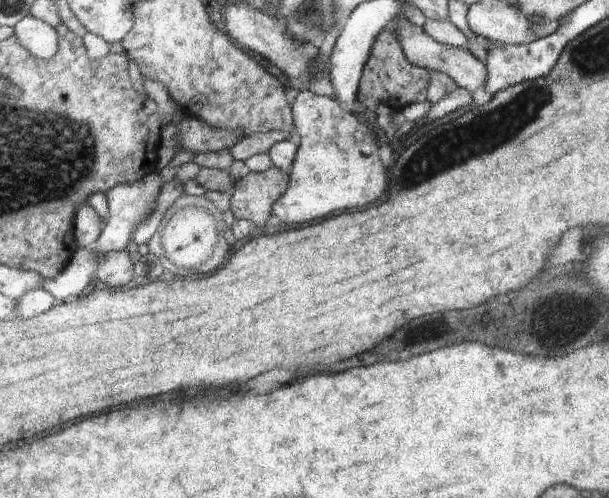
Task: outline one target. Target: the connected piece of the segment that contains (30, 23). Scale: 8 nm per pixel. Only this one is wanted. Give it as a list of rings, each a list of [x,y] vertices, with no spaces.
[[[33,16],[25,17],[17,26],[17,40],[41,60],[52,59],[59,52],[57,30]]]

